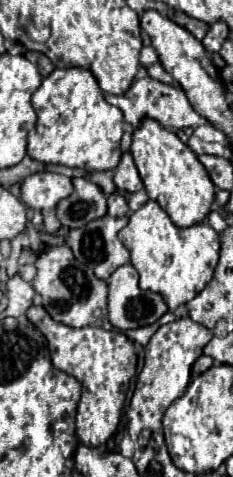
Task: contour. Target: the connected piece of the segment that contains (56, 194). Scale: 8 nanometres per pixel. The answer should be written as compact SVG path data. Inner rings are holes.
M36 172L22 182L22 202L40 212L54 210L60 200L74 192L72 178L52 172Z

